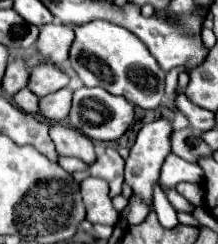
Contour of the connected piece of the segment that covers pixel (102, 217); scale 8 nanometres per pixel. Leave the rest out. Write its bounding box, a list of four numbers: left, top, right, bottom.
[81,178,119,226]

